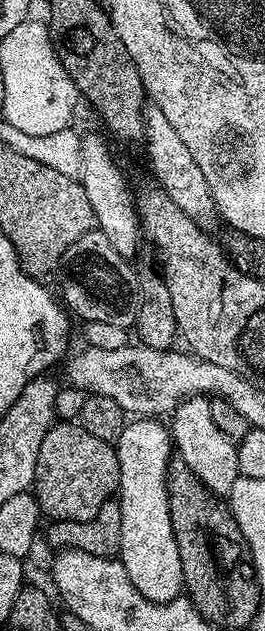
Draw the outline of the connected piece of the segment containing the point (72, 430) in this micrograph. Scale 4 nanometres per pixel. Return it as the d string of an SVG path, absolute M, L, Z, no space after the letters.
M54 423L47 431L47 435L43 435L43 443L39 447L39 459L35 463L35 475L33 476L33 483L31 492L37 498L37 505L41 508L42 514L46 518L53 521L89 521L99 511L99 507L103 507L105 501L110 500L118 492L121 484L121 476L119 475L119 459L117 458L116 448L110 442L103 439L95 439L95 435L91 435L91 431L87 431L79 423L73 425L61 425L61 423Z

